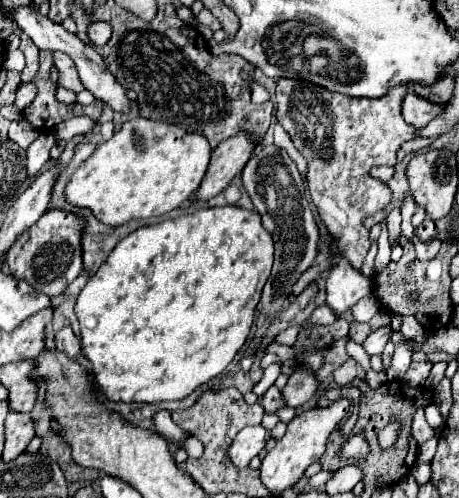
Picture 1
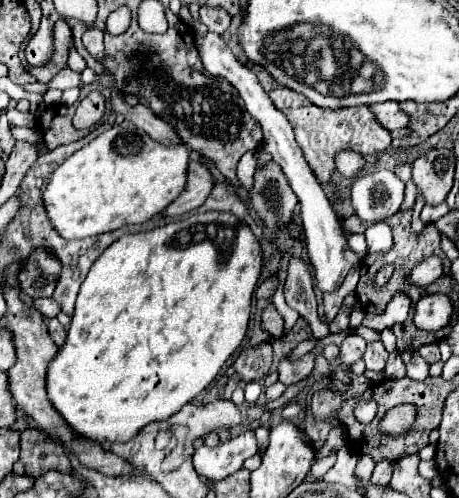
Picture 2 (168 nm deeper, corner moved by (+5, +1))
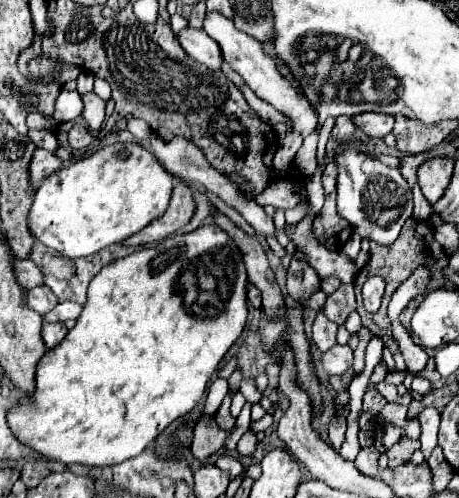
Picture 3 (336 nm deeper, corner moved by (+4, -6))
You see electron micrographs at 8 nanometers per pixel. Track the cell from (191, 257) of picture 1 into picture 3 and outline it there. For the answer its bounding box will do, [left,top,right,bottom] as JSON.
[7,223,247,467]

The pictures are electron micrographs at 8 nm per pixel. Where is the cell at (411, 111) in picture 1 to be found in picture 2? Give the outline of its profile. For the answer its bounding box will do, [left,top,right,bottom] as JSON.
[372,100,410,130]

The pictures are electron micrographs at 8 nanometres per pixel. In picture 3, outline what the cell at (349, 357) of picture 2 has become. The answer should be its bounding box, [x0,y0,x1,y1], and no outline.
[321,345,353,375]

